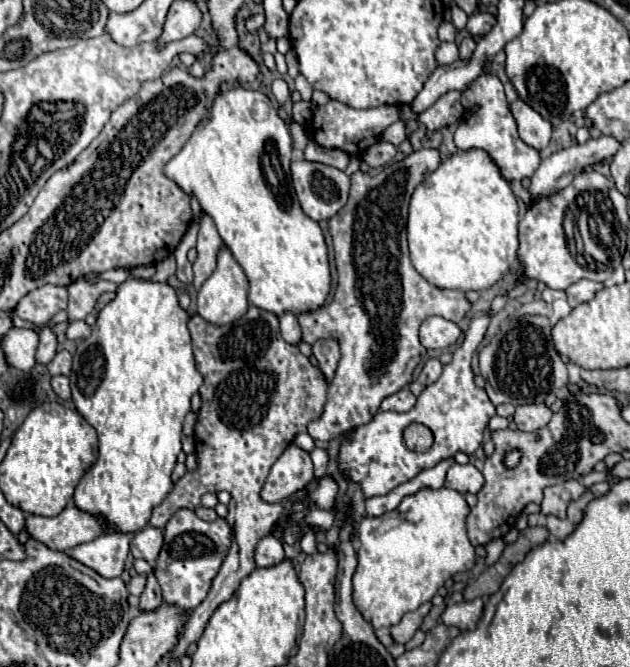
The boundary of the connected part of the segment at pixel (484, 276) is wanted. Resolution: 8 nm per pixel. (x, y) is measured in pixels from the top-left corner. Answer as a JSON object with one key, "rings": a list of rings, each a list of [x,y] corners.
{"rings":[[[483,149],[457,151],[441,161],[441,165],[417,185],[407,219],[407,239],[411,251],[411,263],[421,277],[441,289],[481,291],[503,279],[517,263],[517,223],[519,205],[511,191],[509,181],[499,173],[499,167]]]}

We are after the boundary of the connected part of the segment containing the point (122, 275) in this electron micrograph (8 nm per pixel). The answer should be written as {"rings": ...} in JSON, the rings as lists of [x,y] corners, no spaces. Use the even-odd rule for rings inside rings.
{"rings":[[[115,268],[98,275],[98,278],[112,281],[117,284],[123,283],[129,277],[129,271],[124,268]]]}

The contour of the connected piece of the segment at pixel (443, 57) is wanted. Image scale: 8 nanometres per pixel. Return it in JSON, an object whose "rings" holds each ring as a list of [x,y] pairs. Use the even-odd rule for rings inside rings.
{"rings":[[[441,43],[435,53],[435,59],[439,65],[451,65],[457,57],[459,57],[459,51],[455,43]]]}

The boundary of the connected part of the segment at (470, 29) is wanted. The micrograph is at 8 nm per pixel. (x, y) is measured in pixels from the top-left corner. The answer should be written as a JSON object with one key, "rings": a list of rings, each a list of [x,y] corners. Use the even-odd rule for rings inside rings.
{"rings":[[[477,13],[477,15],[469,17],[469,21],[467,21],[467,33],[471,37],[483,37],[485,33],[491,31],[493,25],[495,25],[493,15],[489,15],[489,13]]]}

